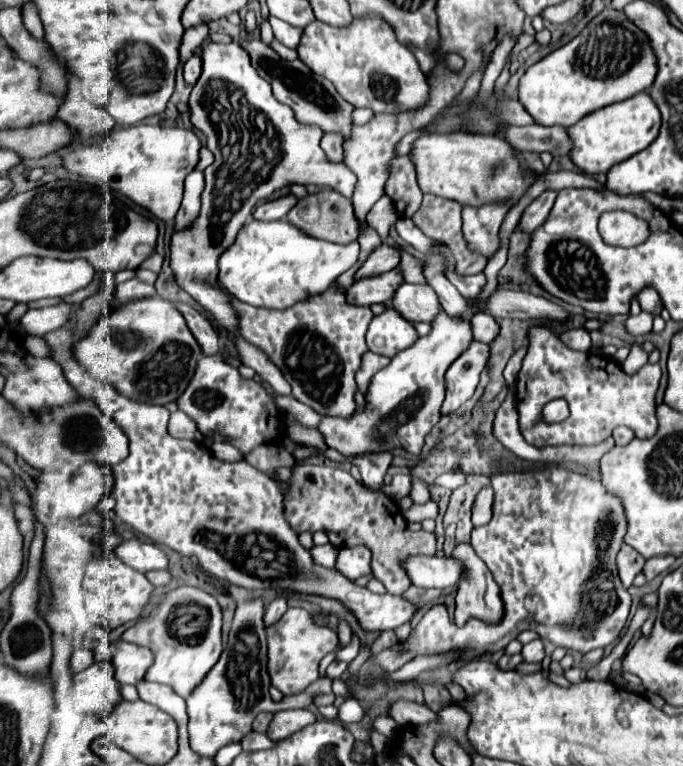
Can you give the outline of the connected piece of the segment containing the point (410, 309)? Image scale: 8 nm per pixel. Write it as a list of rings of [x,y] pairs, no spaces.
[[[401,284],[397,296],[391,300],[393,308],[409,322],[431,322],[435,314],[441,310],[437,294],[429,284],[415,286],[415,284]]]

